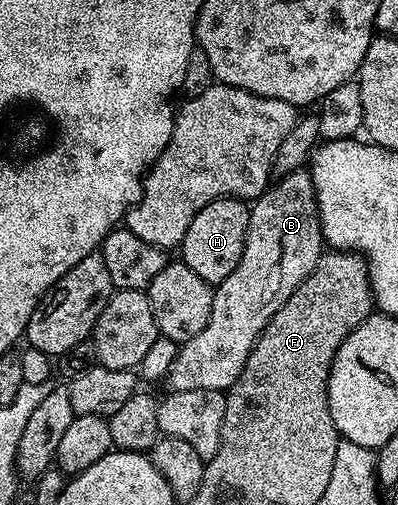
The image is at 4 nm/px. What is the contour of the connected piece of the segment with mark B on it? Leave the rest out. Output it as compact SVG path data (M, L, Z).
M299 169L281 176L277 181L253 200L248 221L248 237L244 241L244 253L240 265L224 277L224 281L214 287L212 297L212 317L203 332L196 333L192 341L181 344L176 361L170 367L168 385L170 391L188 389L212 389L225 392L235 383L236 377L243 371L244 362L250 356L258 336L272 321L272 317L282 308L284 301L312 273L318 259L324 254L322 226L316 205L316 193L310 180L309 170Z

